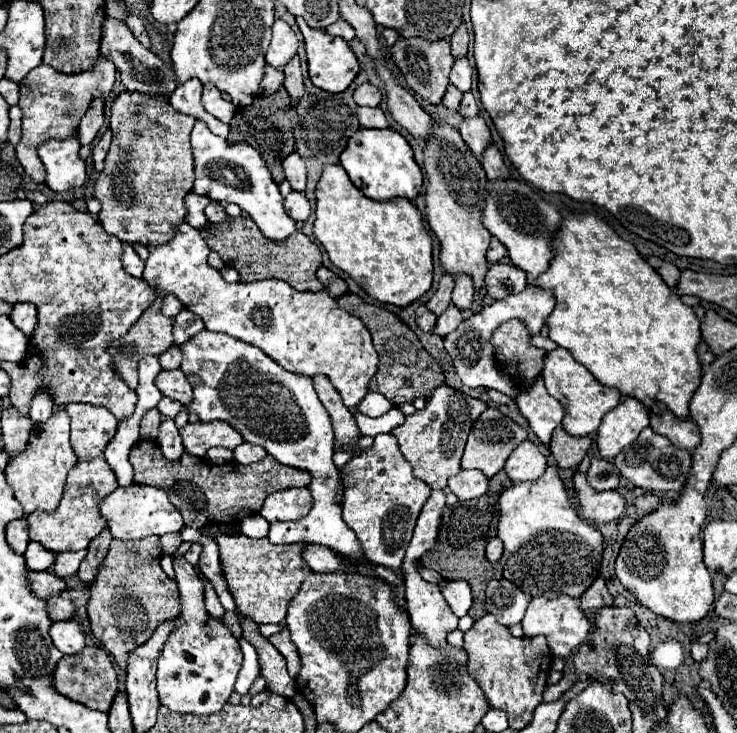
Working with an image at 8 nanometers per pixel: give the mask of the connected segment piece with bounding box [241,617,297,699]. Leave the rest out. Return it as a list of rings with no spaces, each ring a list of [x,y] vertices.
[[[241,617],[241,627],[245,641],[249,641],[259,655],[259,667],[261,667],[261,675],[267,679],[267,687],[273,693],[291,699],[297,693],[297,685],[295,679],[289,677],[287,673],[285,657],[273,645],[269,645],[269,641],[259,633],[259,625],[255,621]]]

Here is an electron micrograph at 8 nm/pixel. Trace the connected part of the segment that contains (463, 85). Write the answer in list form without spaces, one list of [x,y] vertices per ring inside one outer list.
[[[461,57],[455,61],[455,65],[451,69],[451,83],[463,93],[471,89],[471,67],[469,67],[467,57]]]

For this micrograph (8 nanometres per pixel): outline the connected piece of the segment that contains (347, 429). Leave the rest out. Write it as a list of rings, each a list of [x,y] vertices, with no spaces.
[[[313,377],[313,385],[315,385],[315,391],[317,391],[323,407],[327,409],[327,413],[333,421],[335,445],[339,449],[355,445],[361,439],[361,433],[359,433],[353,413],[349,409],[345,409],[337,389],[333,389],[333,385],[329,385],[327,377]]]

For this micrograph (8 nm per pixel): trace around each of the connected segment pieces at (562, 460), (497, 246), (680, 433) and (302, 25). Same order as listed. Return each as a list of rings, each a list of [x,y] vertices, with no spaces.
[[[561,425],[553,431],[549,451],[561,469],[575,469],[591,447],[591,437],[569,435]]]
[[[491,239],[491,245],[489,245],[489,251],[487,251],[487,261],[493,265],[493,263],[497,263],[497,261],[501,261],[503,257],[505,257],[505,245],[499,241],[499,239]]]
[[[663,411],[661,415],[651,413],[651,427],[659,435],[665,435],[677,449],[685,449],[689,453],[693,453],[693,449],[697,449],[701,443],[699,427],[693,421],[681,421],[673,417],[669,411]]]
[[[297,19],[297,25],[299,25],[299,29],[303,33],[303,39],[305,39],[311,83],[315,87],[323,89],[323,91],[329,91],[329,93],[345,91],[351,85],[351,81],[357,77],[357,73],[359,73],[359,63],[357,63],[355,53],[349,49],[349,45],[341,37],[331,37],[325,31],[311,29],[303,19]]]

